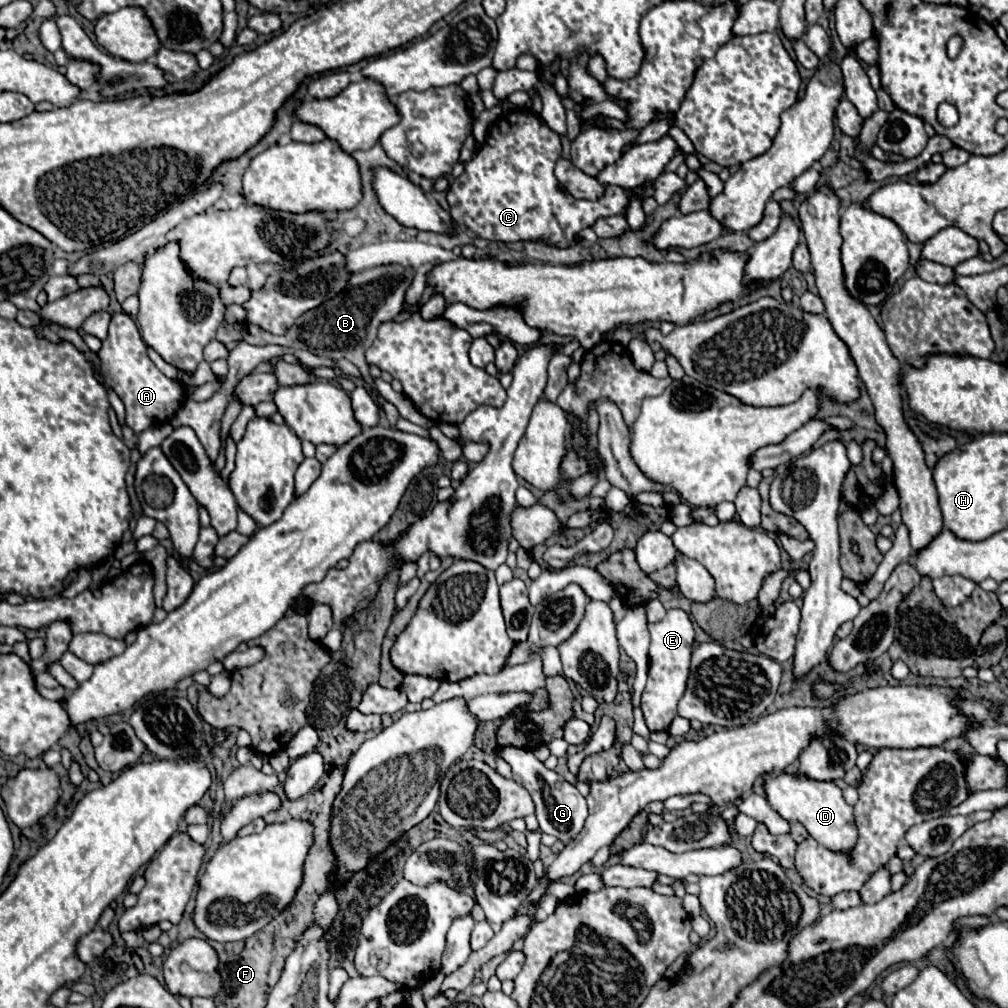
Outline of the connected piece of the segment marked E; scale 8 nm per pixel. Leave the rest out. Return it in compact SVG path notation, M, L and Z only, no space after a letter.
M673 608L659 622L649 622L651 646L649 646L649 676L641 698L641 710L649 730L667 730L671 720L677 716L677 702L685 692L685 682L689 676L689 660L695 646L695 632L687 612Z

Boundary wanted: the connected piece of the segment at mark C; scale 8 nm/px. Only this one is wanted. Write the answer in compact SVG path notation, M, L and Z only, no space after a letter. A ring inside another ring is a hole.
M529 108L503 112L491 124L477 156L465 164L463 174L447 190L453 220L493 242L549 238L553 244L567 248L575 244L581 228L591 226L601 216L613 216L627 208L629 194L619 186L605 186L605 196L597 202L563 194L553 174L559 156L561 136L539 114Z

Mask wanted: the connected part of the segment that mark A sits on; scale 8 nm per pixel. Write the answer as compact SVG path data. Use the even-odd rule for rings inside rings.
M115 314L109 324L109 334L103 340L101 350L101 372L107 386L115 390L127 410L127 426L139 434L151 426L167 424L173 420L175 412L183 406L185 388L181 382L167 378L147 356L147 344L143 342L135 322L127 314Z

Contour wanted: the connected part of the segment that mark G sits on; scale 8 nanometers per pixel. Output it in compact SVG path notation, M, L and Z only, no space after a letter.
M507 746L507 748L499 750L499 756L505 758L511 764L511 768L513 768L513 780L517 784L523 784L529 790L529 794L533 796L535 814L537 814L541 832L555 836L563 844L567 844L569 840L573 840L581 832L583 822L587 818L587 802L577 792L577 788L573 784L569 784L557 772L545 768L543 762L537 760L531 750L519 750L519 748Z

